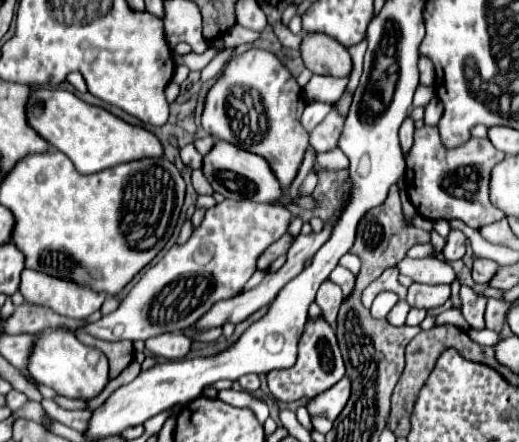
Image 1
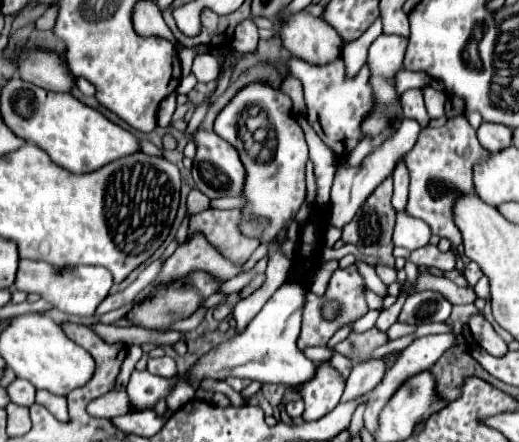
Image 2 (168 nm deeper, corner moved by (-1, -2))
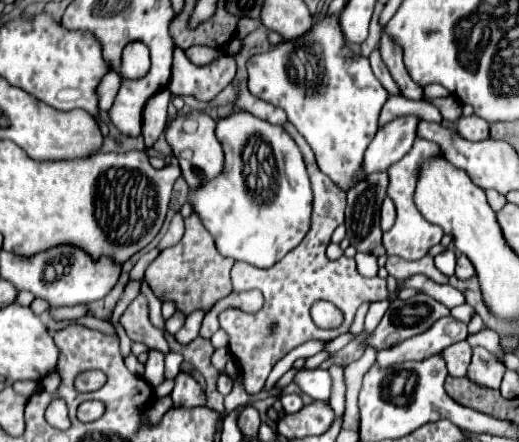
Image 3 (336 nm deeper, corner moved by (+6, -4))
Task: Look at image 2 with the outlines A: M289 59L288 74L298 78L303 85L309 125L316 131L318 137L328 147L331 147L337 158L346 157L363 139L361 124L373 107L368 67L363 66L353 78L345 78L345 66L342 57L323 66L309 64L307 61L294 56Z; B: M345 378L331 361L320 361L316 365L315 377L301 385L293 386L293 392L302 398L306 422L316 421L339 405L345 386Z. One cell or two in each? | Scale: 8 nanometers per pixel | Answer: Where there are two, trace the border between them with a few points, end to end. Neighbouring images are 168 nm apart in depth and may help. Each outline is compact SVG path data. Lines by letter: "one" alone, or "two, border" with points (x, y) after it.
A: one
B: one

